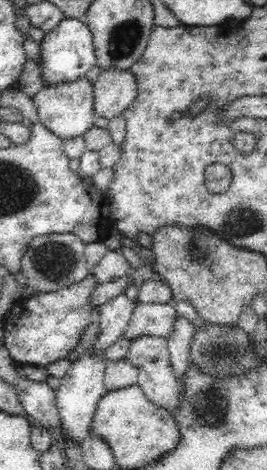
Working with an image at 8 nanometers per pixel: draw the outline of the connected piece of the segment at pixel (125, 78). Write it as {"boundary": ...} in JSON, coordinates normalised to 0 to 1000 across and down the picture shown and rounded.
{"boundary":[[[487,147],[382,149],[360,174],[348,177],[356,249],[390,249],[404,257],[461,245],[461,236],[502,219],[509,204],[509,166]]]}

